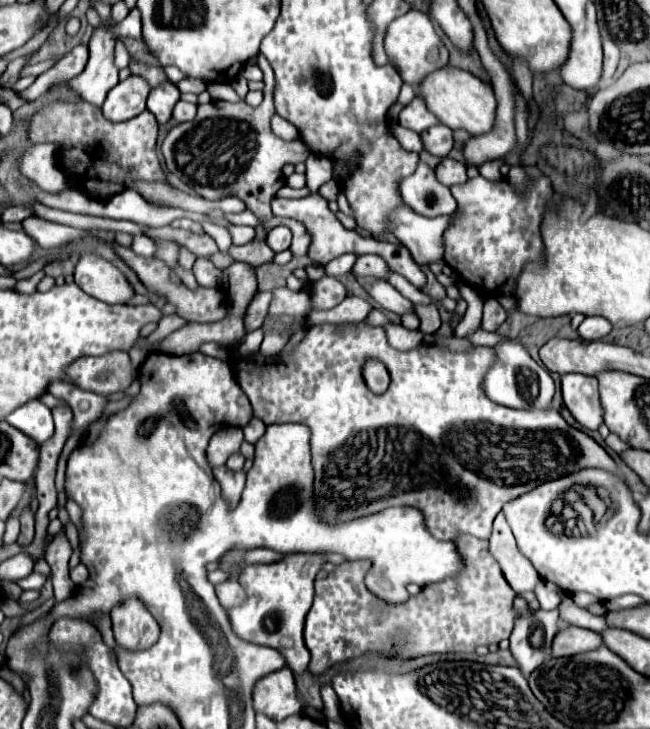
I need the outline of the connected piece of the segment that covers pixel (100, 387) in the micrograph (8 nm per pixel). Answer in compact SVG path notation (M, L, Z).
M109 351L99 357L79 357L67 367L67 375L85 391L111 395L131 385L133 367L125 351Z

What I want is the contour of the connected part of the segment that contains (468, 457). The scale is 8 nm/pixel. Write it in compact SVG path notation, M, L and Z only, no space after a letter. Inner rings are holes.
M357 323L357 325L313 325L309 327L305 339L293 349L291 355L279 353L277 357L265 359L263 355L251 355L249 359L237 359L231 361L235 369L239 369L237 373L237 383L241 385L241 389L247 393L255 417L263 419L265 425L271 423L305 423L311 427L311 453L313 453L313 469L315 469L315 501L317 507L321 511L321 515L329 521L329 523L339 523L339 521L347 521L347 519L355 519L361 515L369 515L369 513L377 513L383 511L387 507L395 507L395 505L411 505L423 511L425 515L425 523L429 527L429 531L441 539L441 541L455 541L459 535L473 535L477 539L489 539L491 537L491 529L493 529L493 519L495 515L501 511L501 507L523 495L533 491L537 485L543 485L545 481L553 481L557 477L565 477L569 473L577 473L581 469L601 469L601 471L609 471L613 475L621 475L619 467L615 465L615 461L609 457L609 453L587 433L573 429L561 415L557 409L511 409L511 407L503 407L497 405L493 401L489 401L481 389L483 383L483 375L485 371L491 367L493 363L493 349L491 347L471 347L467 351L449 351L445 347L435 347L435 345L423 345L411 351L397 351L387 343L387 337L383 333L383 327L369 327L365 323ZM361 357L375 357L379 361L385 363L385 367L389 369L391 375L391 383L389 389L383 395L375 395L367 389L363 375L361 375Z

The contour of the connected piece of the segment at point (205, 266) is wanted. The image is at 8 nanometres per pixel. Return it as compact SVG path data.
M197 259L193 265L193 275L201 287L221 287L223 271L217 269L209 259Z

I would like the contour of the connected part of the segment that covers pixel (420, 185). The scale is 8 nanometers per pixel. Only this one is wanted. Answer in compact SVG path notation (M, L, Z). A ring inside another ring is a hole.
M419 161L413 175L399 181L399 193L411 209L425 217L451 215L457 209L451 189L441 185L435 177L435 169L423 161Z

